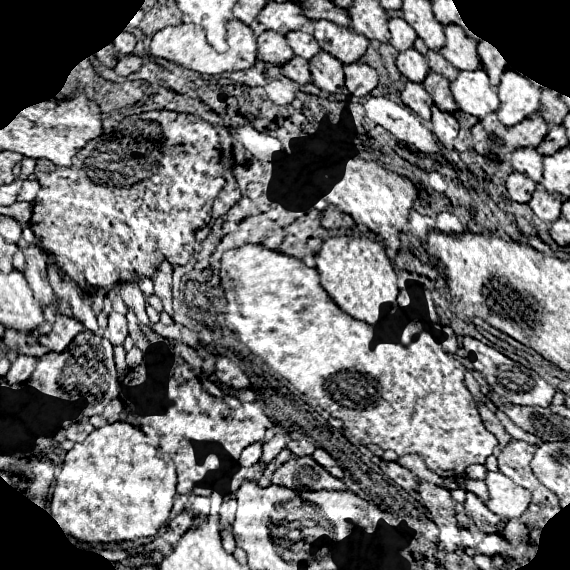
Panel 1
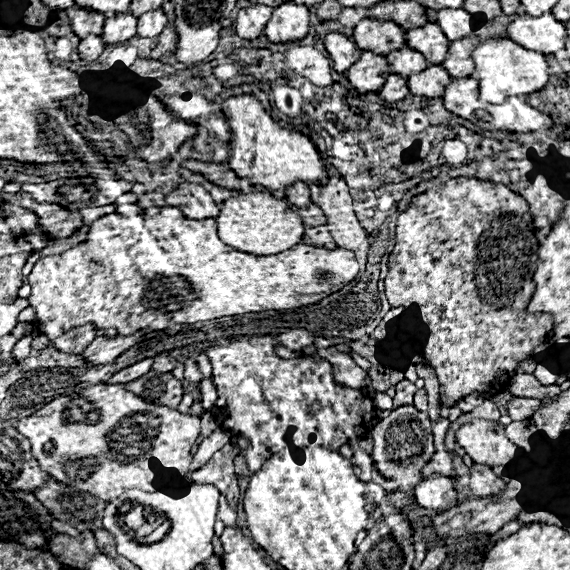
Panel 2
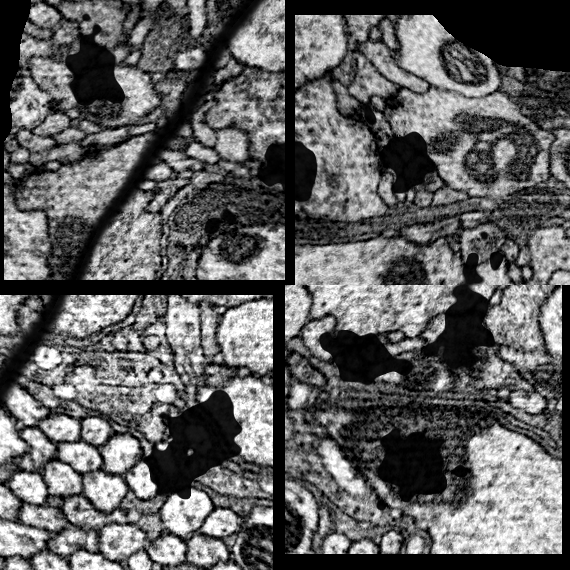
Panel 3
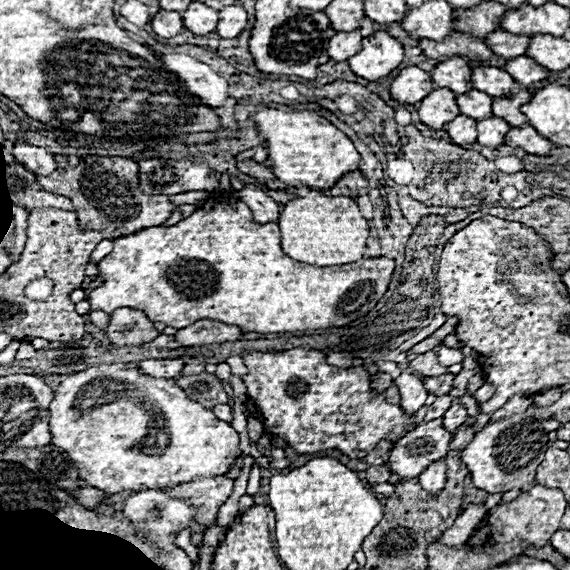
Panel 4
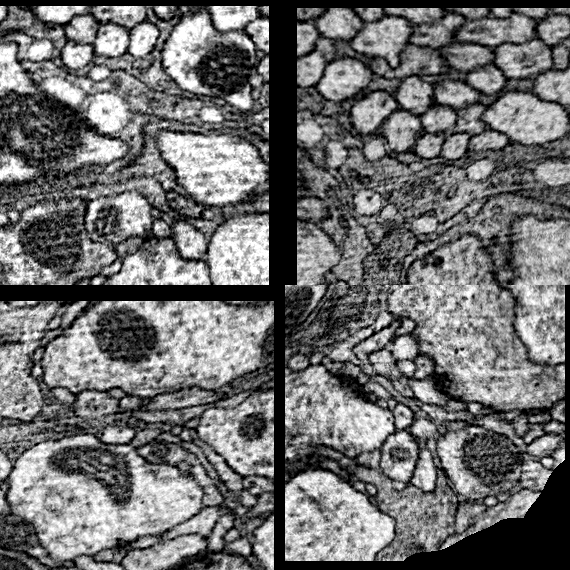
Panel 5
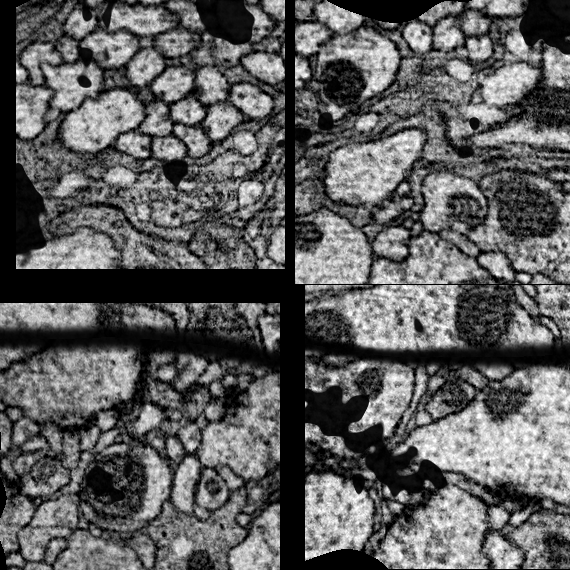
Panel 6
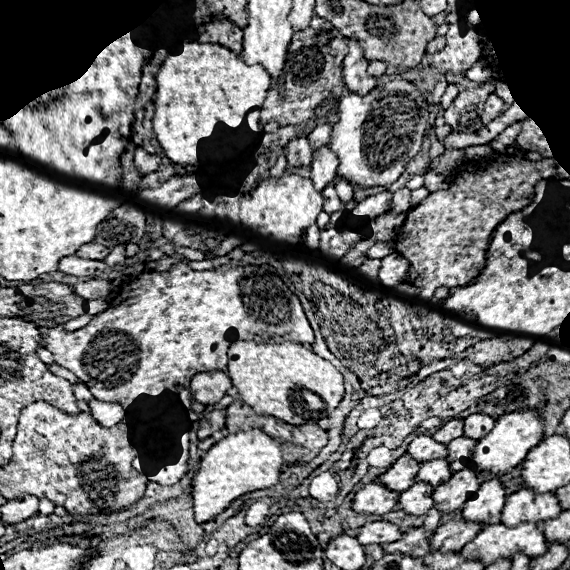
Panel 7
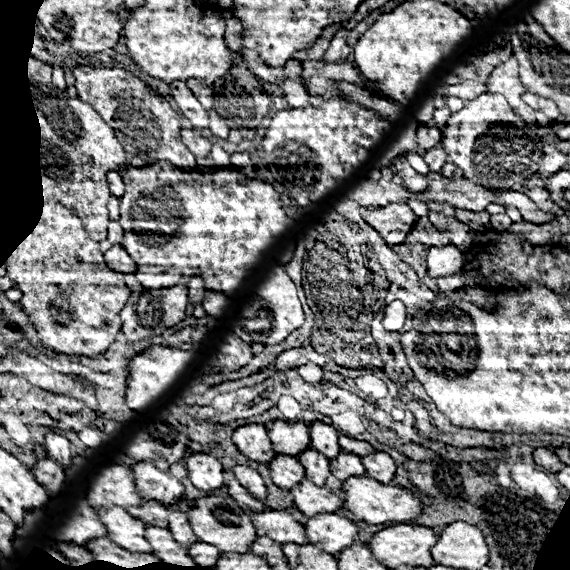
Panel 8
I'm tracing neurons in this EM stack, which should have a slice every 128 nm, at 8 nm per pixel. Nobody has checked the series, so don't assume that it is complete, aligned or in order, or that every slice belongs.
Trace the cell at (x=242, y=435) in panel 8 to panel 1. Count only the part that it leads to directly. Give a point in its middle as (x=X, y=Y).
(x=359, y=78)

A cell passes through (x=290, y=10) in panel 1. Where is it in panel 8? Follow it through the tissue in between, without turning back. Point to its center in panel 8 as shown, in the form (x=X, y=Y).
(x=309, y=497)

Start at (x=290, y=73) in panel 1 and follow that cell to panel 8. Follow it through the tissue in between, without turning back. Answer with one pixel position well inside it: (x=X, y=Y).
(x=325, y=436)

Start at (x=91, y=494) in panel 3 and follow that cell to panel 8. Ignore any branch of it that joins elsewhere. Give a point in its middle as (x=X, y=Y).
(x=285, y=470)

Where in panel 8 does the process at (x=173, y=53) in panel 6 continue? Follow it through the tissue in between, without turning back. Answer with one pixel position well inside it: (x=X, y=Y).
(x=279, y=525)

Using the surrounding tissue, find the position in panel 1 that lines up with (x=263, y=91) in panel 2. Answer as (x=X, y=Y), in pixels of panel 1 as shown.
(x=409, y=169)

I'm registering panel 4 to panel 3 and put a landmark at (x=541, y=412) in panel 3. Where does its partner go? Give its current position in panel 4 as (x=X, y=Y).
(x=25, y=144)

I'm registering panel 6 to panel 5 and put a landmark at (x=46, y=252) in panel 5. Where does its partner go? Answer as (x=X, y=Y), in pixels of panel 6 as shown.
(x=536, y=234)

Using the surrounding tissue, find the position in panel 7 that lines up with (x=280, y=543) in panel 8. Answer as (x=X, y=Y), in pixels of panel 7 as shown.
(x=444, y=557)

